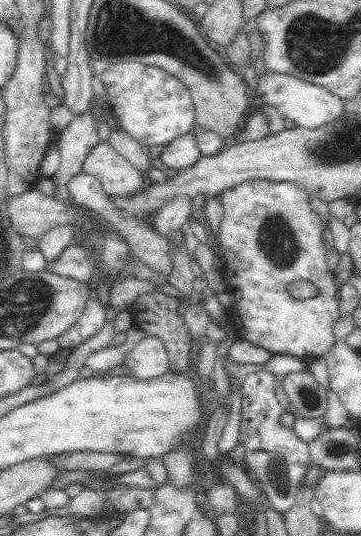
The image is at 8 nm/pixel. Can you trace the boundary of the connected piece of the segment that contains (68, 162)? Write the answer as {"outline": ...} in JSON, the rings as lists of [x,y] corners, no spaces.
{"outline":[[[89,114],[83,118],[74,118],[73,122],[59,133],[59,165],[48,175],[51,181],[51,198],[55,203],[65,207],[72,205],[70,183],[77,174],[83,173],[83,163],[87,155],[99,142],[93,118]]]}

